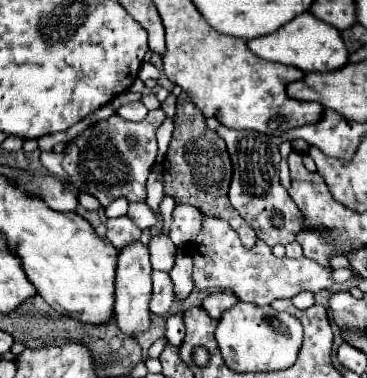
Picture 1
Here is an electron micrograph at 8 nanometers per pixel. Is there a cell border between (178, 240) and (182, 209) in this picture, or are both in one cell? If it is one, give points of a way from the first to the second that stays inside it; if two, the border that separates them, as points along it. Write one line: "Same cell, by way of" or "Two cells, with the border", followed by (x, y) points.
Same cell, by way of (182, 238), (188, 221)

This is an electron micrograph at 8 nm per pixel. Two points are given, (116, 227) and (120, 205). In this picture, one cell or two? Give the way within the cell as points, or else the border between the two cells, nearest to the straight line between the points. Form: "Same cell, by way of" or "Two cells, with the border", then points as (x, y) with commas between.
Two cells, with the border (108, 219), (127, 215)

